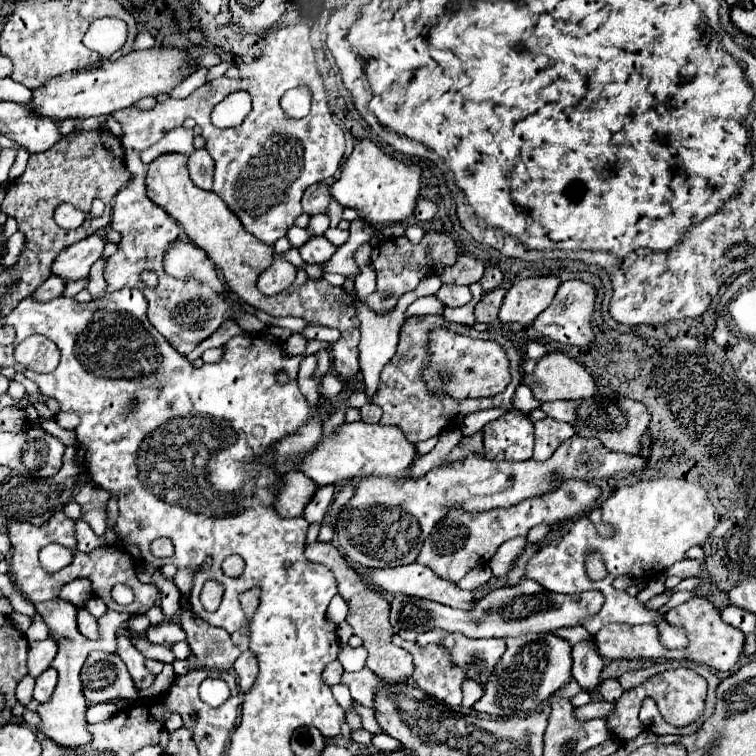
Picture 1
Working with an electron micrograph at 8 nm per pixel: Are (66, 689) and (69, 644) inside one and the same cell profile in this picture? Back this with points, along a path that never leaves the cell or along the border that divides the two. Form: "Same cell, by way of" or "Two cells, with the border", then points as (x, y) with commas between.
Same cell, by way of (62, 658)

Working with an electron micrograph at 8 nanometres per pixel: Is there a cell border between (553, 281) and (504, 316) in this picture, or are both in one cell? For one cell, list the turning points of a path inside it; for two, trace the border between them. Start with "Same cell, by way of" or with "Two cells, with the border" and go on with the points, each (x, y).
Same cell, by way of (527, 303), (517, 309)

